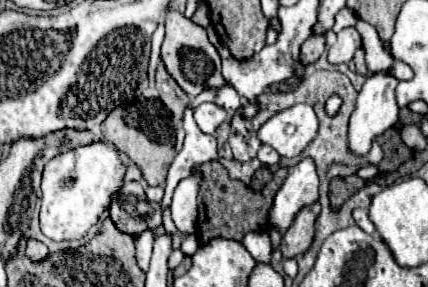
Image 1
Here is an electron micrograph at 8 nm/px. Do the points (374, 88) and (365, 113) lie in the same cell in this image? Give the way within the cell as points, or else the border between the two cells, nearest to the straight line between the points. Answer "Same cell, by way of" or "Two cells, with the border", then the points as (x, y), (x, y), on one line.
Same cell, by way of (369, 106)

